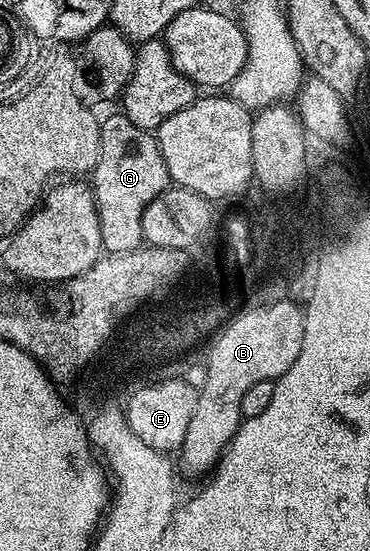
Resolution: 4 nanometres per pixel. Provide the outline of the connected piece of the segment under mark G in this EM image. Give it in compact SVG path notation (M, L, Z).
M123 112L101 122L99 160L91 172L91 189L97 205L101 245L110 254L138 250L143 244L143 212L157 194L170 189L171 179L156 133L131 124Z

